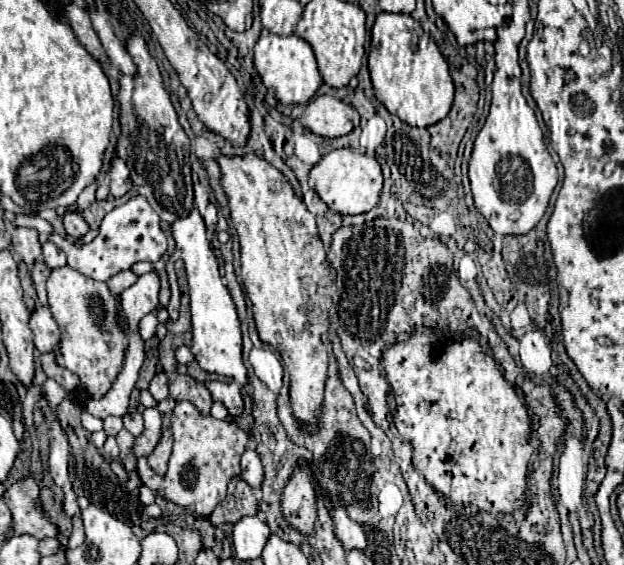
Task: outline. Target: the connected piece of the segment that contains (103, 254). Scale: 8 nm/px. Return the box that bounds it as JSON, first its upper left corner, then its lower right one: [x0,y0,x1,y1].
[49,195,167,283]

